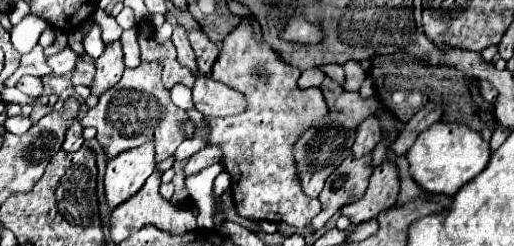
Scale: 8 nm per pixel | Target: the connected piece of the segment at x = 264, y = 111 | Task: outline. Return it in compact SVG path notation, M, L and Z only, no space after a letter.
M242 16L242 22L240 22L240 24L238 24L238 26L236 26L236 28L224 38L224 42L222 42L222 50L220 50L220 56L216 58L216 66L212 66L212 74L210 74L210 78L220 80L220 82L228 84L230 88L240 90L240 92L246 96L246 100L248 100L248 110L242 112L242 114L226 116L226 118L206 117L206 121L210 128L212 128L212 132L210 132L210 144L220 144L220 148L222 148L224 170L228 170L230 176L232 176L232 198L234 198L234 202L236 202L236 210L238 210L238 214L244 216L244 218L270 220L270 222L282 222L282 220L284 220L288 226L304 228L304 226L310 224L310 220L320 212L320 200L316 200L316 198L308 198L308 196L304 194L304 190L302 190L302 186L300 186L300 178L296 176L296 160L292 160L292 146L294 146L296 138L298 138L300 134L304 134L304 130L308 130L308 126L312 126L312 122L316 122L316 120L324 118L324 114L328 114L328 104L326 104L326 98L324 98L322 90L320 90L320 88L306 88L306 90L302 90L302 88L298 86L300 70L294 68L292 64L284 62L284 60L278 56L278 52L274 52L274 50L270 48L270 44L268 44L266 40L256 40L254 26L252 26L252 18L248 18L248 16Z

